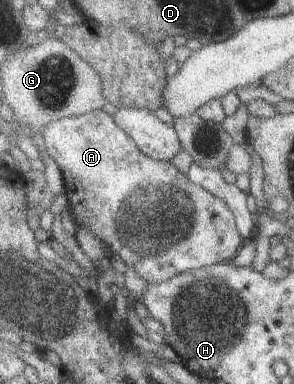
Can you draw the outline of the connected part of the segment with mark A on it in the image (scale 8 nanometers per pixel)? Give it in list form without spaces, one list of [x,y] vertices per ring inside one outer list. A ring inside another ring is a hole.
[[[105,111],[64,117],[59,125],[47,125],[42,144],[61,169],[64,180],[64,190],[51,205],[53,217],[60,217],[66,209],[79,228],[89,229],[109,245],[111,254],[134,268],[135,273],[147,282],[166,282],[186,271],[231,262],[241,249],[245,238],[239,235],[230,206],[205,187],[192,182],[171,160],[159,161],[143,153],[134,139]]]

